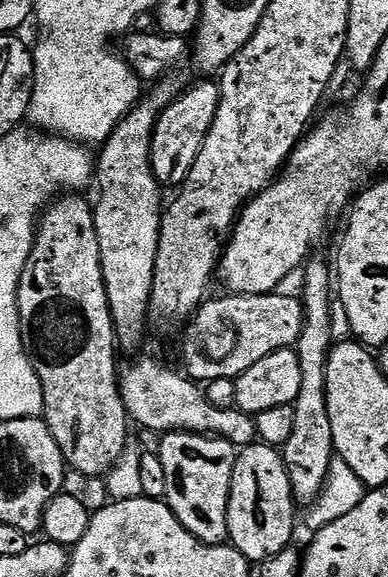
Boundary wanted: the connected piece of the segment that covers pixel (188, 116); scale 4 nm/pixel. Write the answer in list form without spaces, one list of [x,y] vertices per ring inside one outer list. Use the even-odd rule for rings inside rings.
[[[216,82],[197,83],[186,95],[178,94],[173,102],[157,116],[149,157],[153,164],[153,176],[157,178],[158,184],[184,183],[203,149],[203,141],[215,121],[220,100],[221,89]]]

